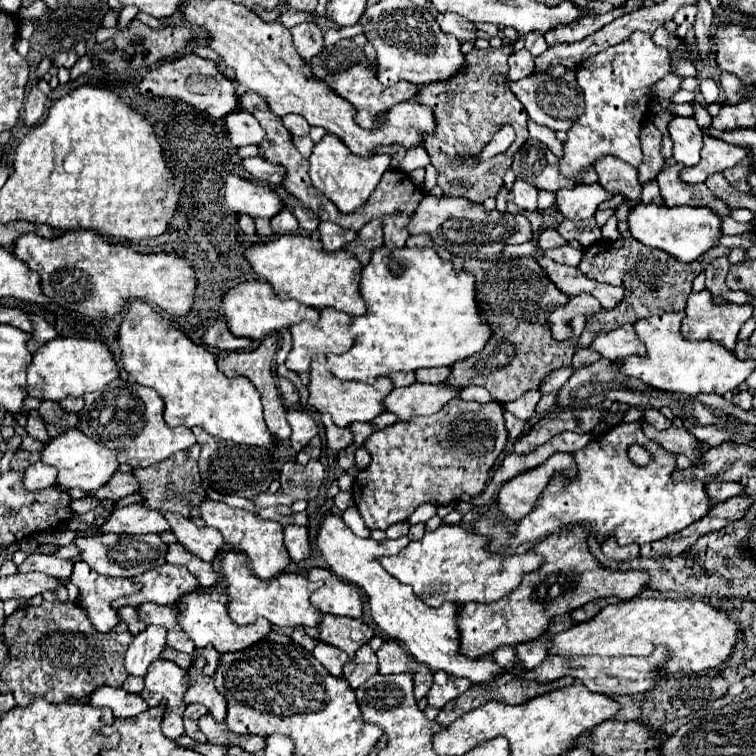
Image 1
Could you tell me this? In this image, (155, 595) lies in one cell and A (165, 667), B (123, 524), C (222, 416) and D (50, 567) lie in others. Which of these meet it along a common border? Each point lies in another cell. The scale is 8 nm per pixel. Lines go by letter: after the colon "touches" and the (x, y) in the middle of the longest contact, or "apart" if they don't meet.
A: apart
B: apart
C: apart
D: apart

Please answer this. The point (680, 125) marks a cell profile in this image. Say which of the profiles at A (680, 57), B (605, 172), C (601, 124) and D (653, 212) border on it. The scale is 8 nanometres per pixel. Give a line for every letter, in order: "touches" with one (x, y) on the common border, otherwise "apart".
A: apart
B: apart
C: apart
D: apart

